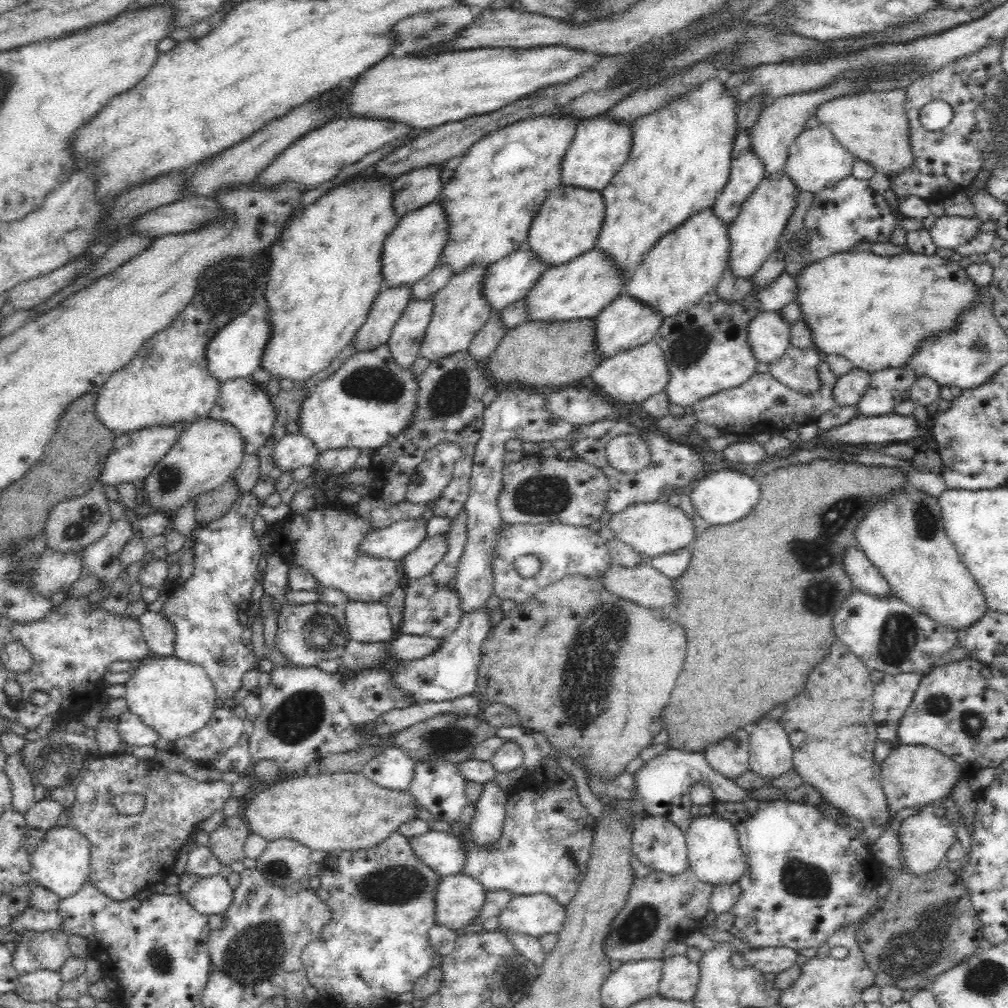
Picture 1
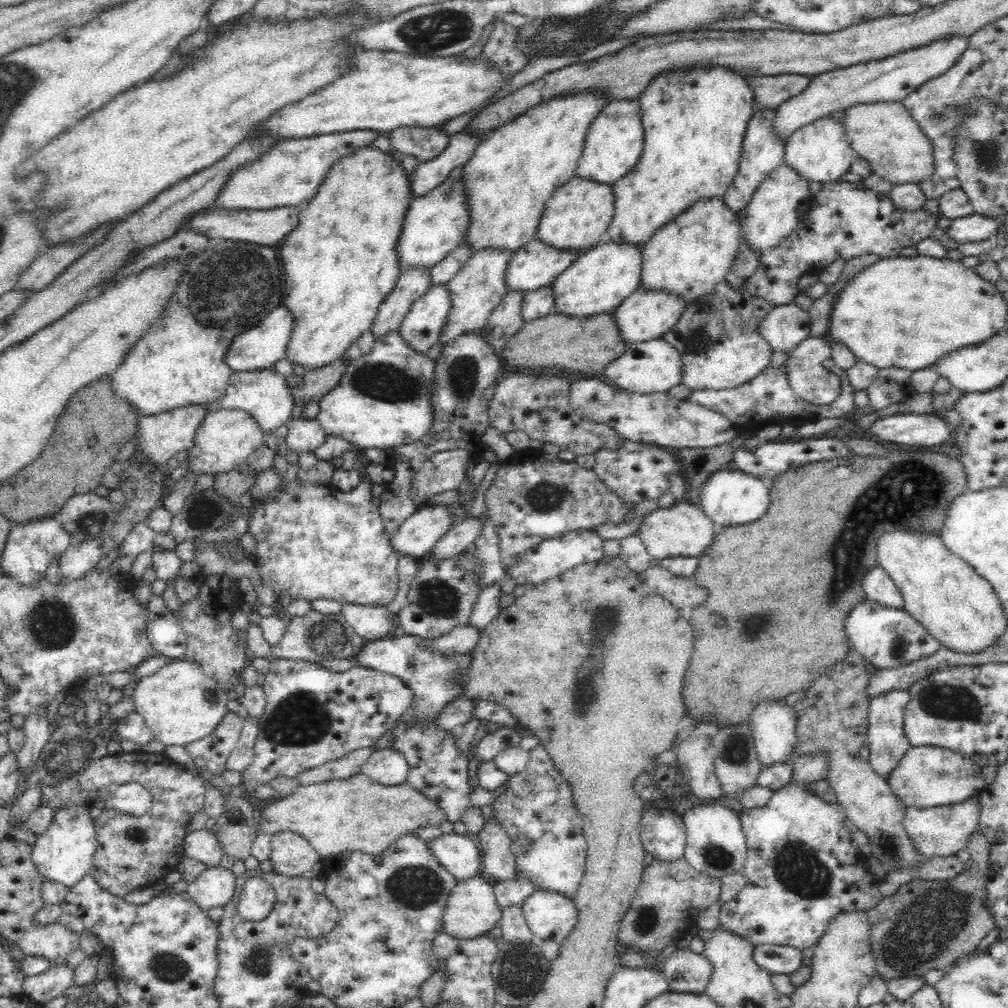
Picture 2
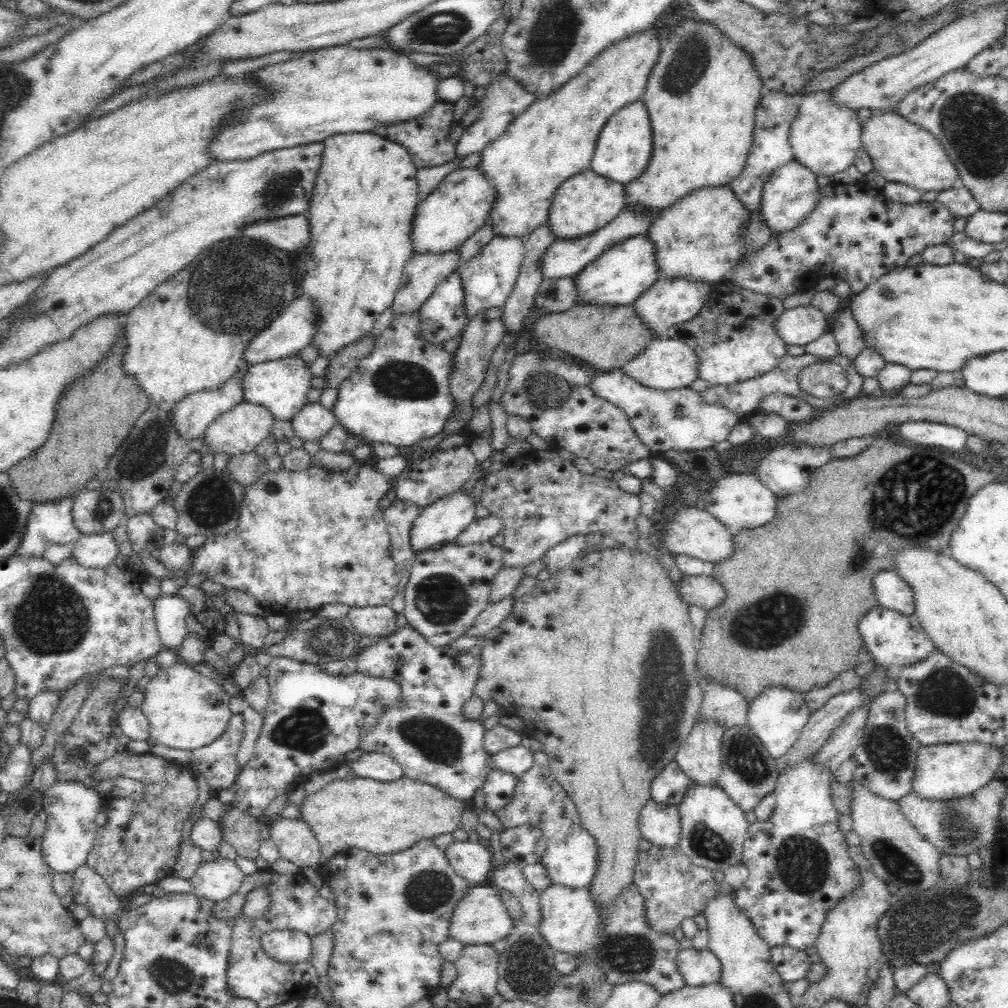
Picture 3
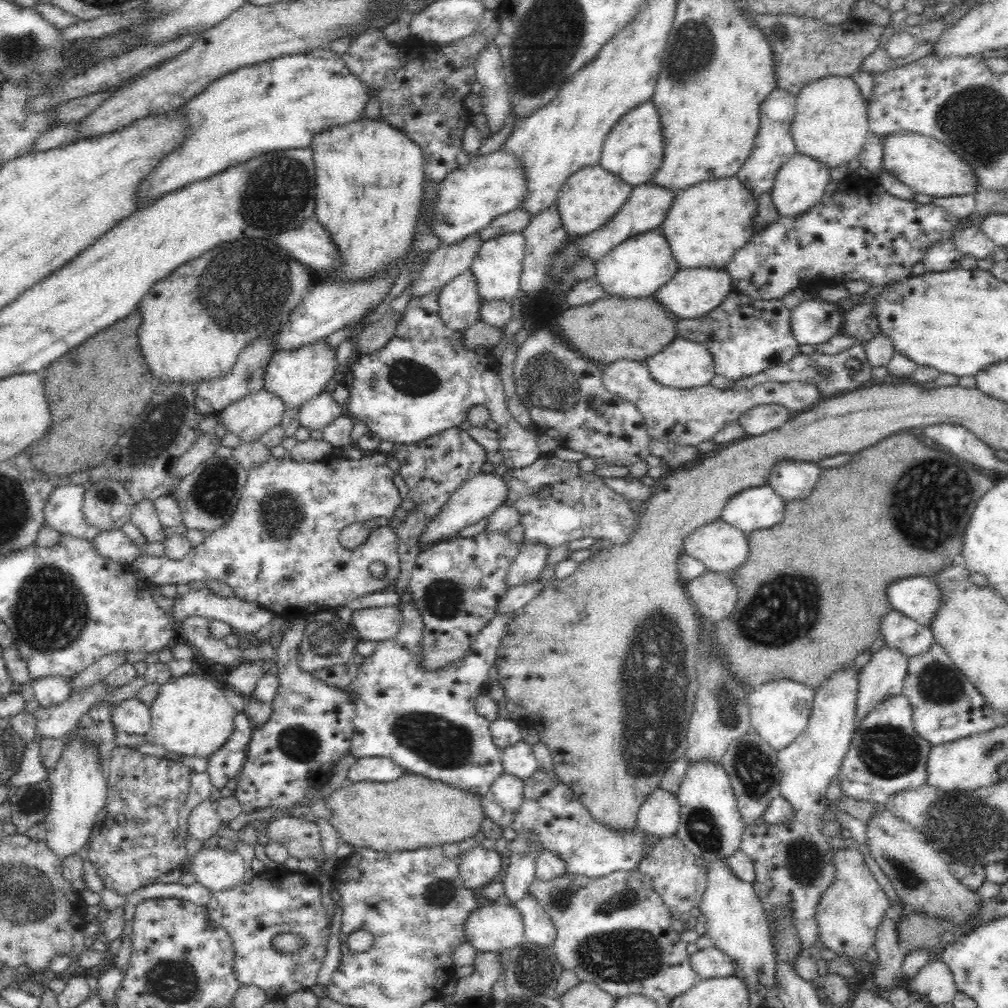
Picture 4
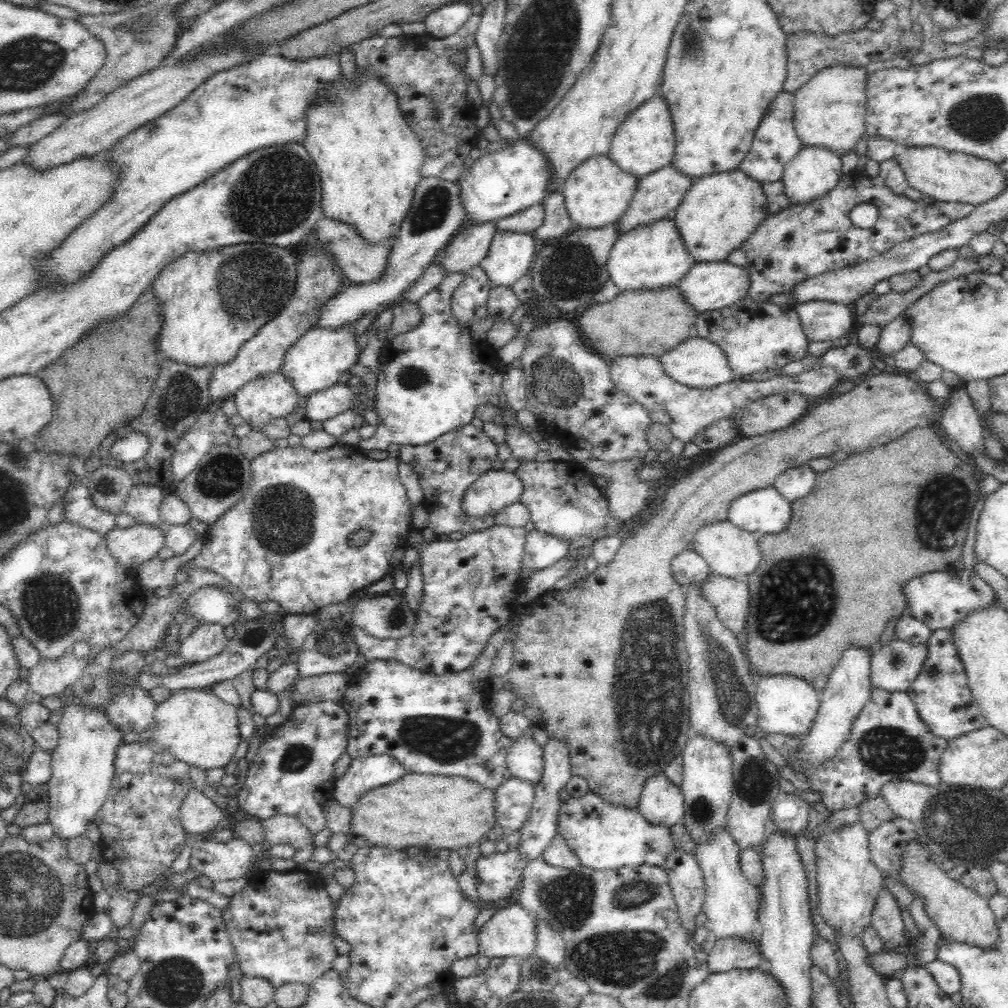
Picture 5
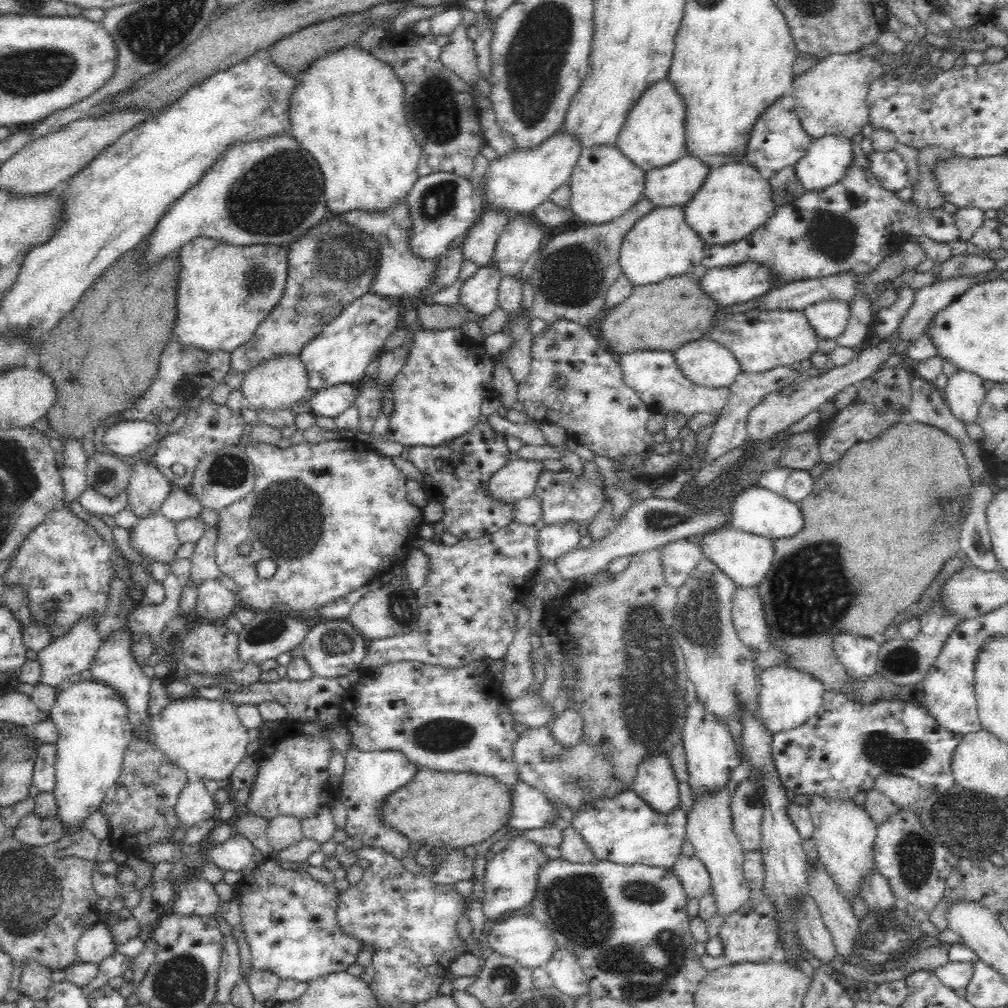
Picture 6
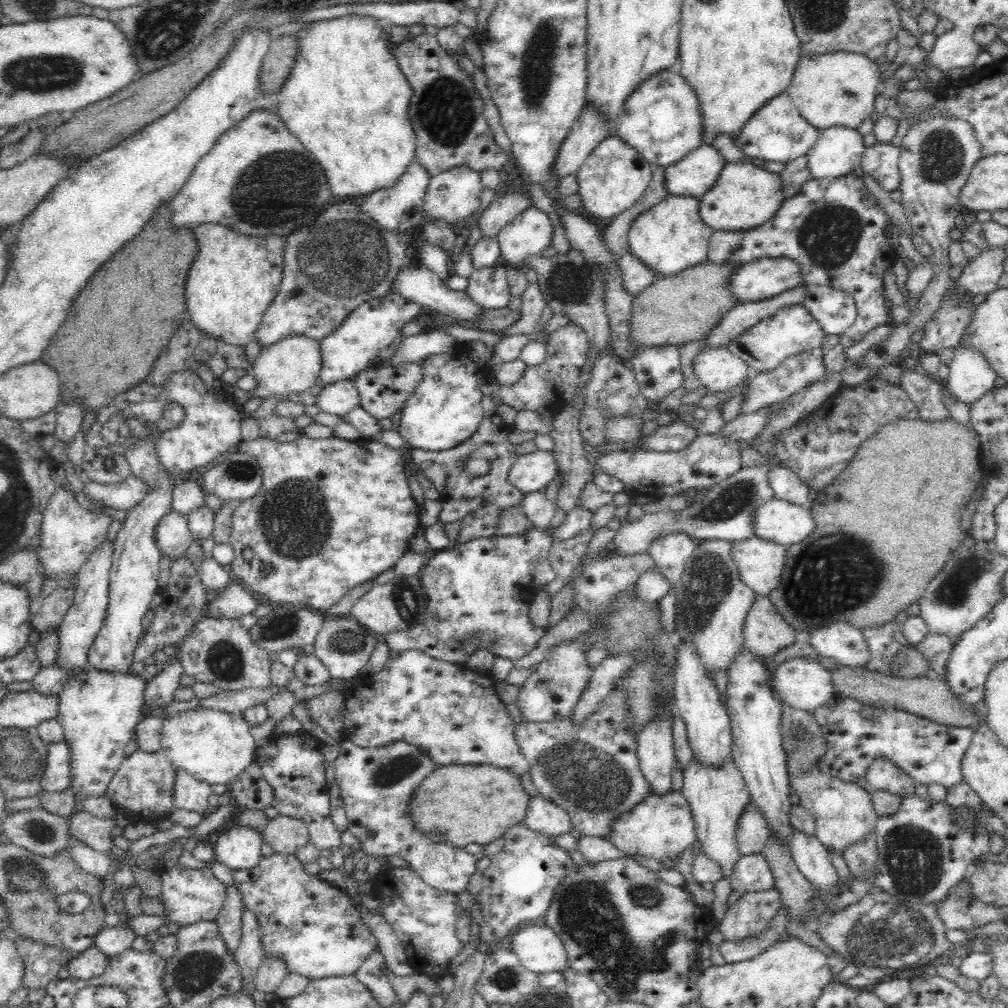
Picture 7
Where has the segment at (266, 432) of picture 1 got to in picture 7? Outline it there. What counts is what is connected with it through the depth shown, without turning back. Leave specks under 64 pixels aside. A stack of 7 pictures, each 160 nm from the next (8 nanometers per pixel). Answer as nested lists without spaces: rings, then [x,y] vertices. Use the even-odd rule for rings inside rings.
[[[391,292],[384,298],[368,298],[354,308],[336,330],[319,340],[320,372],[317,381],[327,385],[339,380],[353,379],[359,372],[373,367],[382,350],[395,345],[395,341],[401,338],[402,326],[414,321],[423,312],[427,312],[424,307],[404,299],[400,293]]]

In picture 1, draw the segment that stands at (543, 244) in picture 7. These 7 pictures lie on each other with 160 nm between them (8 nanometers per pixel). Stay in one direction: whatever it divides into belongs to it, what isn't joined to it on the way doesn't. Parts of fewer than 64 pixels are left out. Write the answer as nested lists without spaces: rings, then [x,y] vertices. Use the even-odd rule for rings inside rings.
[[[476,265],[463,270],[460,274],[452,275],[450,280],[433,296],[434,308],[424,332],[418,356],[432,362],[455,352],[466,351],[466,348],[470,346],[474,336],[488,322],[493,313],[488,301],[482,295],[482,285],[480,285],[485,268],[486,266]]]

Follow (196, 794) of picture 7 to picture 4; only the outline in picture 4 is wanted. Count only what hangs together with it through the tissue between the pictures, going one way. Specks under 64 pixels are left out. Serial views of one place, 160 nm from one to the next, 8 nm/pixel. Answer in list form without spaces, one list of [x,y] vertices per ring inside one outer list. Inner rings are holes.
[[[206,799],[200,802],[196,807],[194,807],[187,819],[187,830],[192,838],[204,842],[209,838],[215,836],[220,828],[221,821],[218,813],[216,812],[215,805],[210,804],[210,799]]]

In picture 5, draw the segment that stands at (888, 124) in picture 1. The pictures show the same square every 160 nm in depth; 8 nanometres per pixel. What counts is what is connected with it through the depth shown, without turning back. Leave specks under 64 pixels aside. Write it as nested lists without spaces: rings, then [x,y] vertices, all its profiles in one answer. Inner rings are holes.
[[[905,146],[904,152],[894,154],[904,171],[908,186],[932,199],[946,202],[982,204],[1004,190],[1007,176],[990,160],[938,146]]]

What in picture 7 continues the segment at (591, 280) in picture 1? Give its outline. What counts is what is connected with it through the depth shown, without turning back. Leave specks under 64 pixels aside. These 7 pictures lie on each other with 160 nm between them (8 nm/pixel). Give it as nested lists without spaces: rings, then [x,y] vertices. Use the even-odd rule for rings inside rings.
[[[668,195],[636,217],[627,234],[628,251],[656,276],[670,276],[706,261],[712,229],[698,215],[699,197]]]

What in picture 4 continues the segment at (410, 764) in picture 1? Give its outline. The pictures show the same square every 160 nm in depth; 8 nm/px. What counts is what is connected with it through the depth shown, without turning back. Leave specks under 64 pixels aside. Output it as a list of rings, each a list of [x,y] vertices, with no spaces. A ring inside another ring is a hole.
[[[368,756],[356,759],[346,774],[349,782],[372,780],[380,783],[391,783],[392,780],[400,778],[405,772],[392,759],[382,756]]]

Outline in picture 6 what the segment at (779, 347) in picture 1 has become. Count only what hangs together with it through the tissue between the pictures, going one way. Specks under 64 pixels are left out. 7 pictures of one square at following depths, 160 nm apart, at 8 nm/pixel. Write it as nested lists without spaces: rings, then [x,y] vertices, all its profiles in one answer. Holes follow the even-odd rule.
[[[821,300],[803,308],[808,323],[821,339],[835,339],[847,327],[850,316],[849,304],[840,300]]]

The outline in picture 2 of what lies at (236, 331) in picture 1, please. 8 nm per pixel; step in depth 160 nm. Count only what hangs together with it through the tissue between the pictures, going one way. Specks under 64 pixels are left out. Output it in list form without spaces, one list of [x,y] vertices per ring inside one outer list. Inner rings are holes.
[[[282,305],[272,308],[256,326],[248,328],[248,330],[244,330],[238,336],[232,338],[232,342],[230,342],[230,346],[224,354],[226,365],[230,367],[232,372],[248,372],[272,367],[275,362],[278,362],[284,356],[292,328],[294,328],[292,312]]]

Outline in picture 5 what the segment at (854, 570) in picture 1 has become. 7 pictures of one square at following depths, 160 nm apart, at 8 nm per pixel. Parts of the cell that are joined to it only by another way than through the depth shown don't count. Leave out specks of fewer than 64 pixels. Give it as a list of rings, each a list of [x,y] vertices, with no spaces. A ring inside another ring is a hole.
[[[952,567],[940,572],[929,572],[916,576],[903,586],[906,597],[906,611],[916,620],[922,621],[932,631],[938,628],[952,628],[958,620],[962,620],[968,612],[978,608],[986,608],[995,604],[995,593],[991,587],[977,574],[964,568]]]

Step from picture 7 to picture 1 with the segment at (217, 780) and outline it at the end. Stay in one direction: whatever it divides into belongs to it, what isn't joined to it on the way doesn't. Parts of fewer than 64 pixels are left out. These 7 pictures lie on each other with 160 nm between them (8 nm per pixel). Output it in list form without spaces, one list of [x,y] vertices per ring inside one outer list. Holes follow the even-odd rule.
[[[149,655],[133,665],[132,676],[124,683],[127,710],[137,714],[160,738],[172,743],[203,728],[216,706],[216,691],[207,672],[197,662],[170,656]]]

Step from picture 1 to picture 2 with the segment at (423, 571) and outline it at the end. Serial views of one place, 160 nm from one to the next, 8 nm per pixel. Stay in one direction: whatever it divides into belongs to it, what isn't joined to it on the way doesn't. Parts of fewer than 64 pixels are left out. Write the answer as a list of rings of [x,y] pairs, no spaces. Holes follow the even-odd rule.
[[[475,517],[453,524],[446,534],[442,534],[436,540],[436,544],[432,546],[432,550],[425,556],[425,559],[419,559],[420,563],[421,561],[437,563],[460,555],[468,544],[472,544],[476,540],[476,536],[480,534],[482,526],[483,523]]]

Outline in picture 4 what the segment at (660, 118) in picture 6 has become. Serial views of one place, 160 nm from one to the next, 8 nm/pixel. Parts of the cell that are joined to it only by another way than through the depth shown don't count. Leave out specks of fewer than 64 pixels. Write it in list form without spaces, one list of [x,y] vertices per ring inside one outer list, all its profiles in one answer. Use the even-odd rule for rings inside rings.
[[[650,101],[637,105],[632,111],[621,116],[604,138],[598,162],[600,166],[633,187],[650,180],[660,168],[662,156],[664,156],[662,127],[658,117],[658,112]]]

